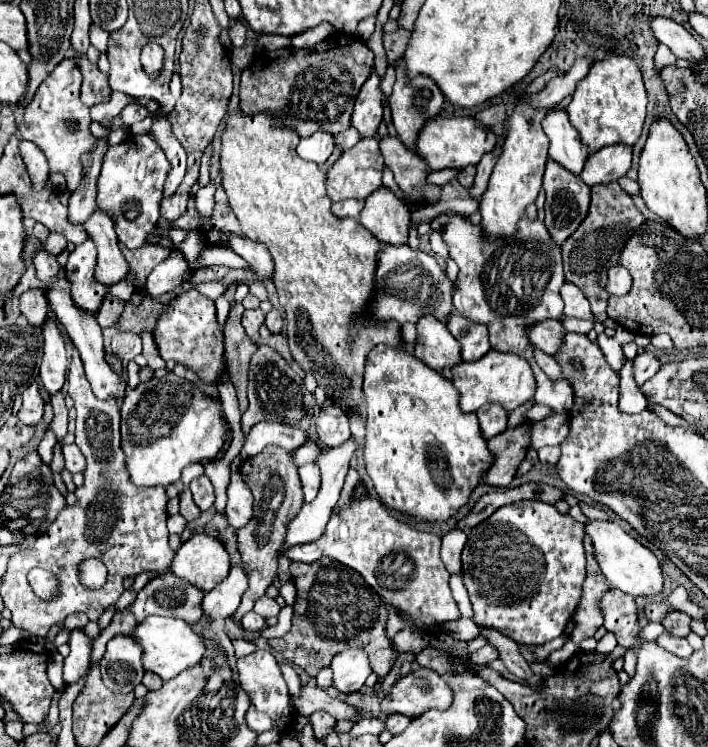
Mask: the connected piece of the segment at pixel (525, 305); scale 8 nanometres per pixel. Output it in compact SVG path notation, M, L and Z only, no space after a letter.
M458 215L448 219L442 237L448 243L450 257L460 269L452 297L456 311L488 327L492 349L522 355L530 363L538 383L534 401L566 415L574 403L574 391L566 381L552 381L546 377L538 363L534 363L534 345L528 339L528 327L534 323L562 317L564 303L560 287L564 285L564 271L560 245L552 241L540 219L530 221L528 217L518 221L518 235L514 235L514 239L498 239L498 243L486 243L486 239L482 239L482 227Z

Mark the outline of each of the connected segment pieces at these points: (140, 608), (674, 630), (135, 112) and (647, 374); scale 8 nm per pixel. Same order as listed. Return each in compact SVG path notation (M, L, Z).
M166 573L140 589L132 611L138 623L150 615L164 615L182 619L192 625L198 623L204 615L202 599L204 591L198 591L198 587L186 583L186 579L178 579L174 573Z
M670 611L662 621L662 625L666 627L668 633L678 637L686 637L690 633L690 617L682 611Z
M128 103L122 111L120 111L120 123L124 125L124 127L132 127L134 123L138 123L138 121L142 121L144 117L148 115L148 111L140 105L140 103Z
M642 353L642 355L636 355L632 359L634 363L634 381L638 385L644 385L658 369L660 369L660 363L658 363L658 357L654 353Z

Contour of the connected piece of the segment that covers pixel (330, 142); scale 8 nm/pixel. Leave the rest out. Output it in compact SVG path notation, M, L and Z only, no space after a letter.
M316 131L314 135L300 139L298 143L298 155L318 165L324 165L326 159L332 155L332 151L334 151L334 137L324 131Z

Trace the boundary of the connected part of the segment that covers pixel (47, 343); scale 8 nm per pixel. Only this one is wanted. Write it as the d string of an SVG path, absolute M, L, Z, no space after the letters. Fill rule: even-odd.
M48 319L44 325L44 357L40 365L40 379L50 395L62 389L66 381L66 369L68 369L68 359L66 359L64 337L56 329L56 325Z

